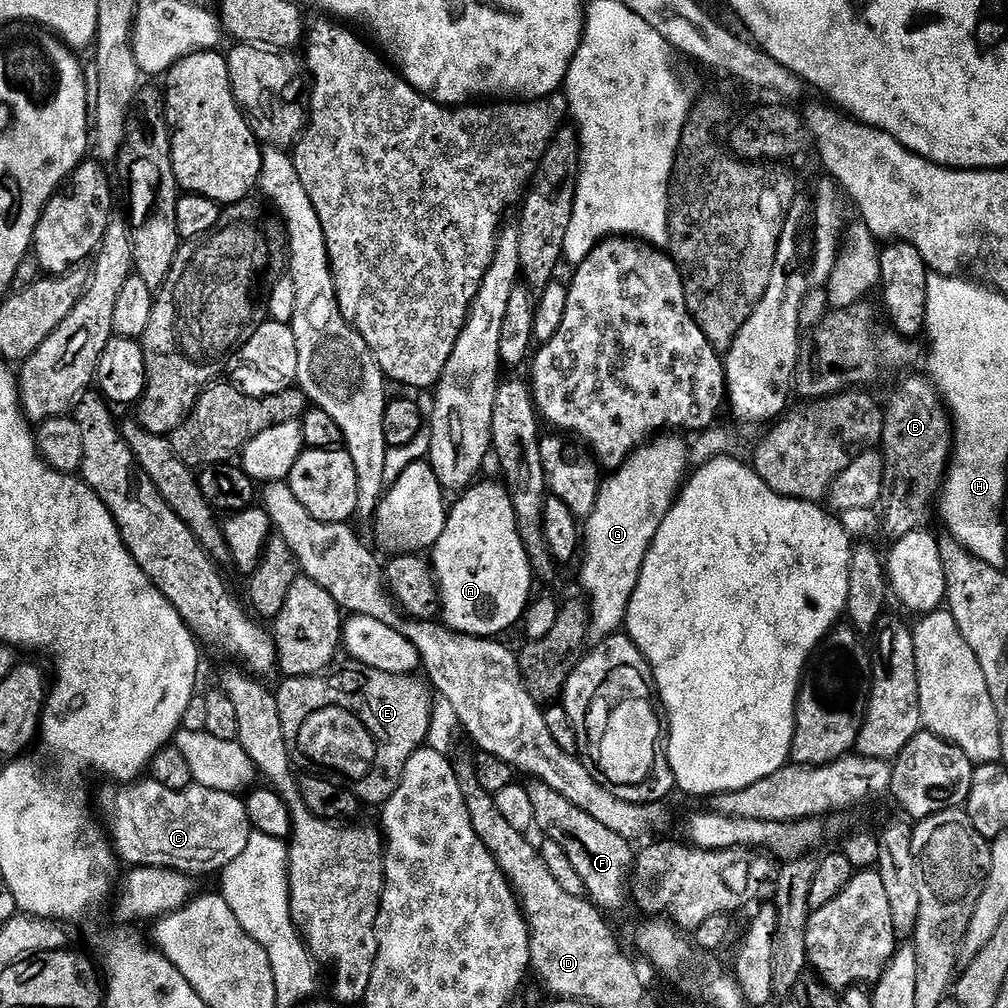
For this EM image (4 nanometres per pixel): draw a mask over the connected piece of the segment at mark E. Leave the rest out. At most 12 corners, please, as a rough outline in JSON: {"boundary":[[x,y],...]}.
{"boundary":[[415,675],[285,677],[274,692],[290,744],[318,710],[355,713],[374,762],[350,787],[383,806],[425,747],[434,700]]}

